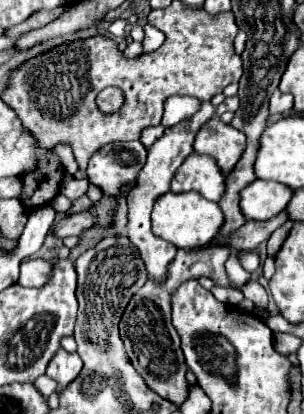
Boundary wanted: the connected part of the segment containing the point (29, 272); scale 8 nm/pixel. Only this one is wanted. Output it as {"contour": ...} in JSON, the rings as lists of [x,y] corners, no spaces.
{"contour":[[[44,259],[22,261],[20,263],[20,277],[16,283],[22,287],[40,287],[48,281],[48,273],[50,273],[50,265]]]}

